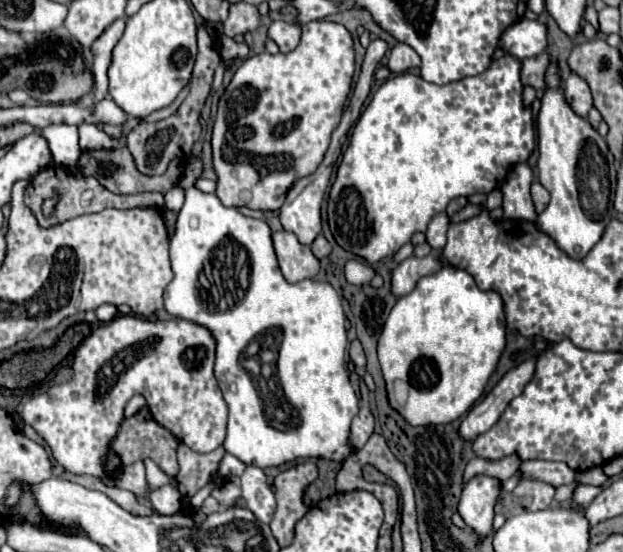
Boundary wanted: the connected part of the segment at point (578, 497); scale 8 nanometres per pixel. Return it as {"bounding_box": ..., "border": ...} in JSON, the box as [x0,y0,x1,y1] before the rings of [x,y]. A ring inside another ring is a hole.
{"bounding_box":[574,485,602,507],"border":[[[582,485],[578,487],[578,491],[574,493],[574,501],[578,503],[578,507],[586,507],[590,505],[590,501],[602,491],[602,487],[594,487],[594,485]]]}

